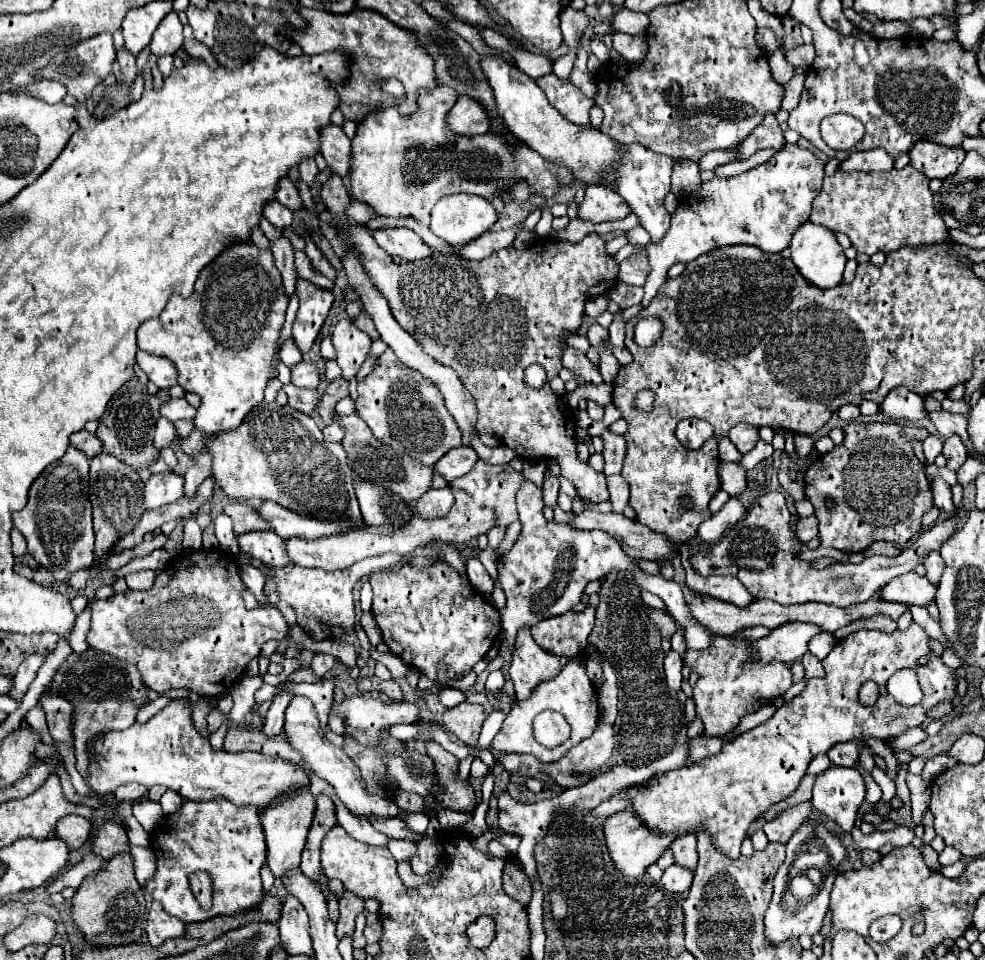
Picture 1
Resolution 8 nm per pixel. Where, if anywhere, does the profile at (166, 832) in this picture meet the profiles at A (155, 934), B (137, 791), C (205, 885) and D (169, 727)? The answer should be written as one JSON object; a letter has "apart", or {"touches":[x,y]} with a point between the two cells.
{"A":{"touches":[169,914]},"B":"apart","C":{"touches":[193,892]},"D":{"touches":[226,800]}}

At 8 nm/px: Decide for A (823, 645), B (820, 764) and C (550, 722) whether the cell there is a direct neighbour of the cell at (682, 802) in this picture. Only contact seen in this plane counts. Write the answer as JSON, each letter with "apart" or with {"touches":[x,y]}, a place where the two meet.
{"A":{"touches":[829,651]},"B":{"touches":[812,759]},"C":"apart"}

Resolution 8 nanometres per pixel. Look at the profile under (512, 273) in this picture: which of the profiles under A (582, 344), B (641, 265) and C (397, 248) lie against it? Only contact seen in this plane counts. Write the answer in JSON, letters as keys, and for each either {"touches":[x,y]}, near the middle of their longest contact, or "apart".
{"A":{"touches":[566,333]},"B":{"touches":[617,272]},"C":{"touches":[379,245]}}

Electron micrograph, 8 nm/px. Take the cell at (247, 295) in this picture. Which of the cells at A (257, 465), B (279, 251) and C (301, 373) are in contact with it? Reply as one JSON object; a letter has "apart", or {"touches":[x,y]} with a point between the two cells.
{"A":{"touches":[228,429]},"B":{"touches":[279,273]},"C":"apart"}

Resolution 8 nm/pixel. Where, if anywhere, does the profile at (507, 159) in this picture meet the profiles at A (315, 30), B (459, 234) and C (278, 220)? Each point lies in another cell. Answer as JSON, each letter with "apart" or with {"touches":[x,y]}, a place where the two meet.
{"A":{"touches":[398,109]},"B":{"touches":[453,194]},"C":"apart"}

